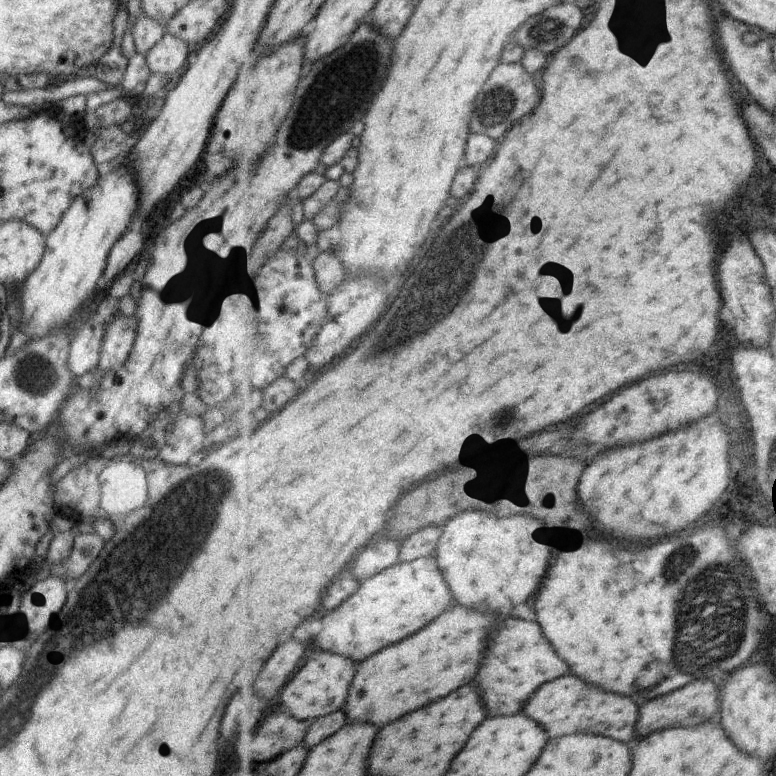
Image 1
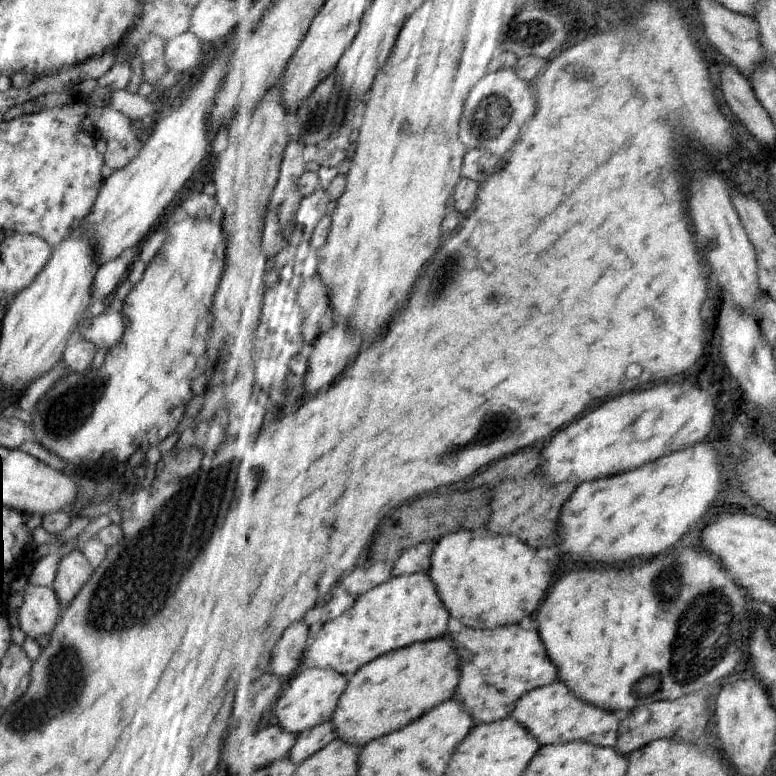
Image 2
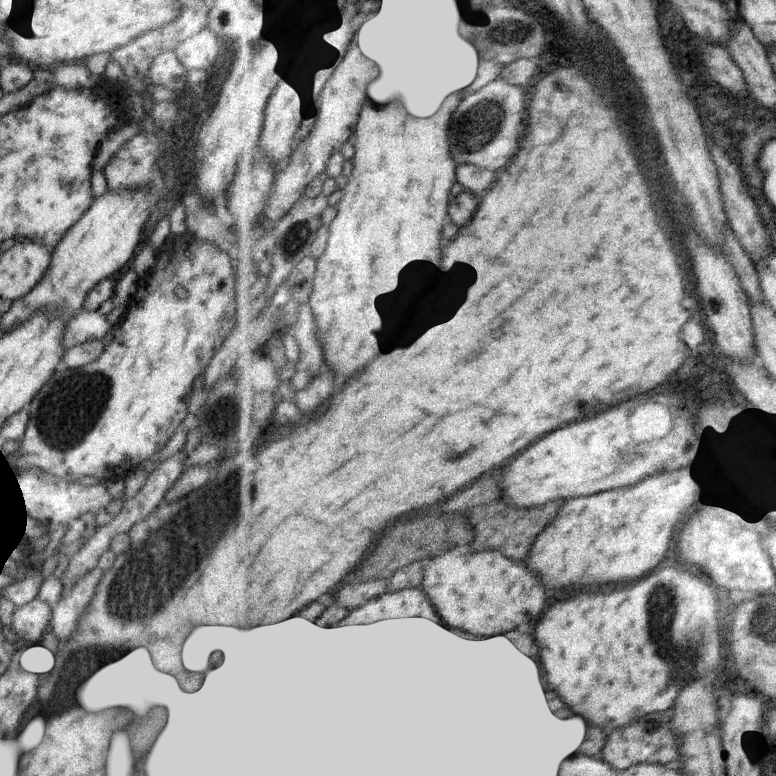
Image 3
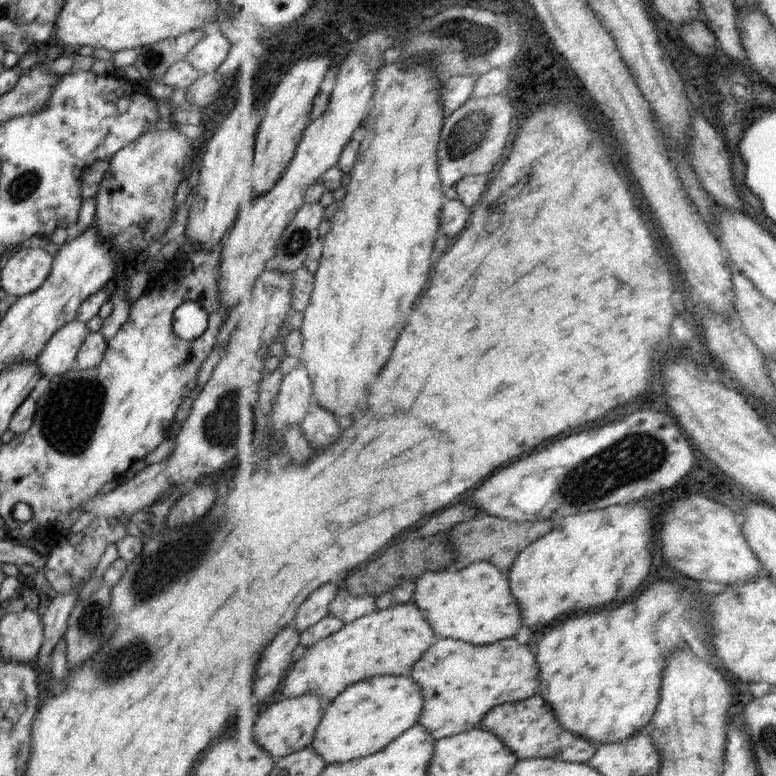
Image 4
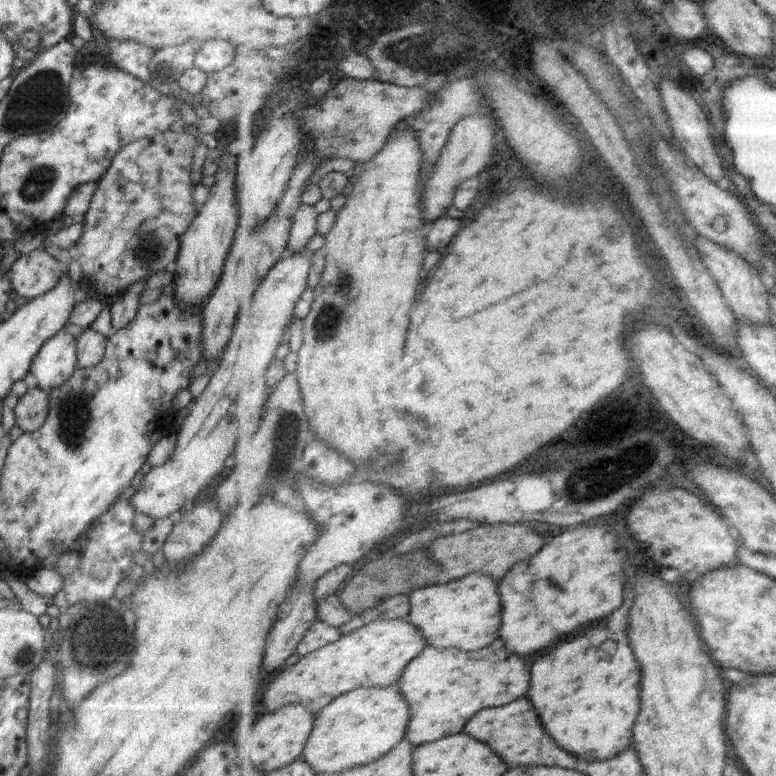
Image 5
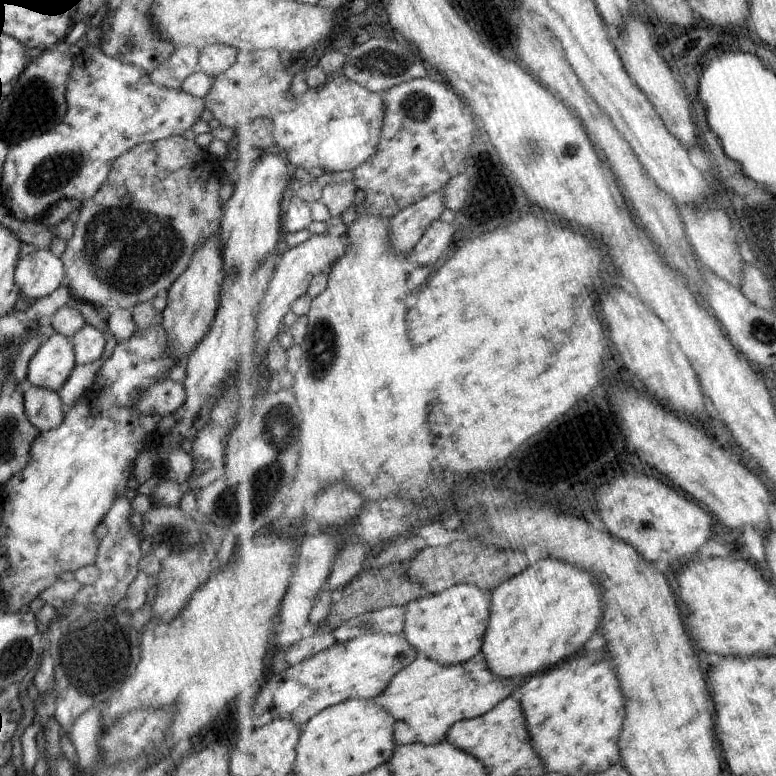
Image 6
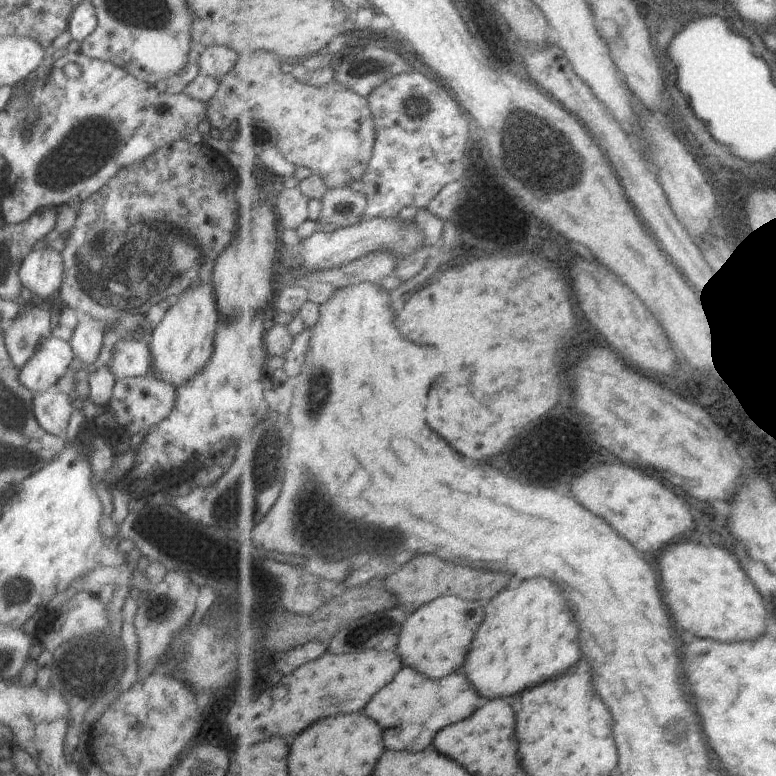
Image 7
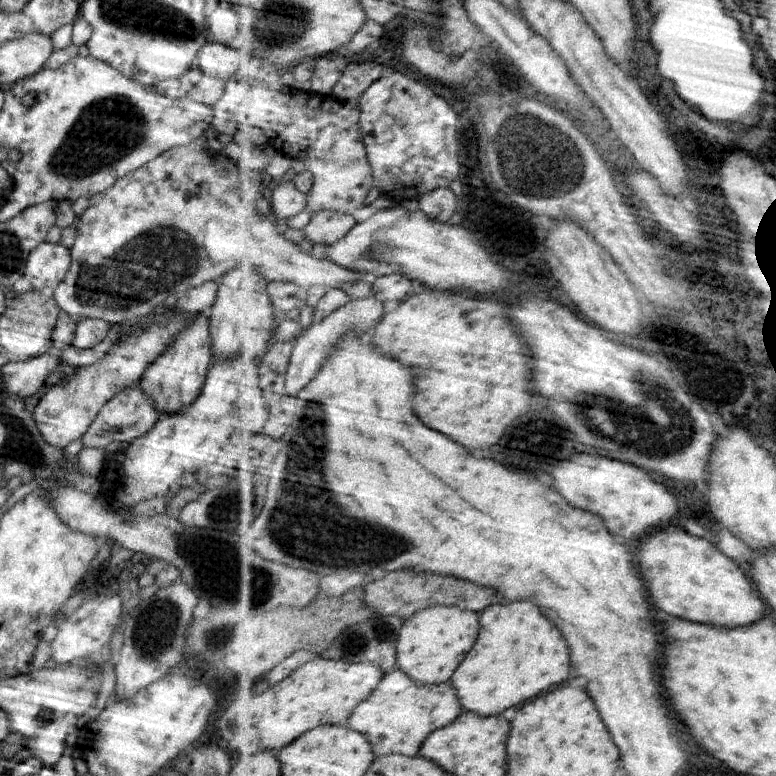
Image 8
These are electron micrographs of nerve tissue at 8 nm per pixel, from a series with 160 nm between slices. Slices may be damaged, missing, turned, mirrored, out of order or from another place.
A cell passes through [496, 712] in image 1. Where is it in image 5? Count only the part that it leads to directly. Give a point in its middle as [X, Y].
[447, 687]

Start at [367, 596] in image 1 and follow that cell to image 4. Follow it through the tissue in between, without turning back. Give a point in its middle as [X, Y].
[390, 642]

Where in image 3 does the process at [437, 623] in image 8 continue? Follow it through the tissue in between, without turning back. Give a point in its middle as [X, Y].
[486, 593]

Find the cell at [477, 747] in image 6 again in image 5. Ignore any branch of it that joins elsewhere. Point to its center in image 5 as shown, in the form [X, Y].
[515, 731]

